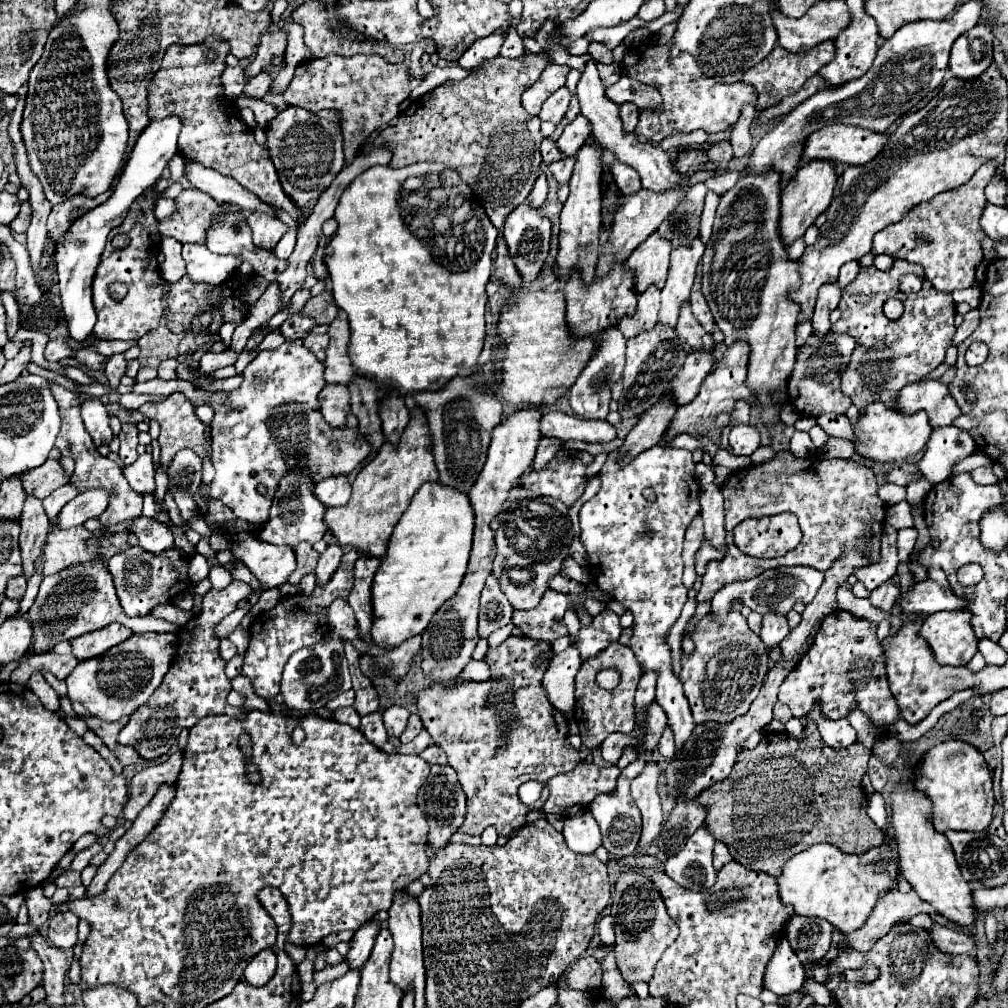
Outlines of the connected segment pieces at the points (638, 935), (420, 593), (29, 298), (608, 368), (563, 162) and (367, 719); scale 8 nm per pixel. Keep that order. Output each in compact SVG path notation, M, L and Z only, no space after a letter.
M625 869L613 885L611 915L615 919L613 951L617 969L621 971L621 975L627 975L627 983L631 985L639 981L649 981L663 951L673 945L679 935L677 923L669 917L661 893L657 893L657 887L651 879L643 877L635 869Z
M427 481L415 493L407 513L399 519L393 529L389 549L375 573L373 581L373 641L381 647L397 647L407 637L423 633L429 625L433 613L455 595L461 585L461 579L467 569L471 539L475 529L475 513L471 509L471 501L467 493L453 489L449 485L439 485L439 481Z
M17 245L15 253L11 253L17 263L17 297L23 305L35 305L41 298L41 289L33 279L33 271L29 267L29 253L25 245Z
M617 327L605 329L601 335L601 345L597 347L595 355L575 381L575 385L569 391L569 403L577 417L583 419L605 419L609 413L609 401L611 401L611 385L621 379L625 365L625 337Z
M563 157L563 159L553 161L553 163L549 165L549 169L551 169L551 173L555 175L555 179L557 179L559 185L569 181L571 171L573 171L573 165L575 165L575 157Z
M379 711L361 717L361 733L367 737L367 741L371 741L377 747L383 747L389 741L389 735L387 735L387 731L383 727Z

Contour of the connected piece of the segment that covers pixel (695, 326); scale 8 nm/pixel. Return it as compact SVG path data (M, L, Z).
M685 301L685 305L681 305L681 315L677 321L677 335L679 335L679 345L687 353L713 347L713 337L695 321L695 317L691 313L691 305L687 301Z

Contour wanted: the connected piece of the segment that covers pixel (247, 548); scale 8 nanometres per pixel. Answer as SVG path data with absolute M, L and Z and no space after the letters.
M229 528L232 548L239 552L239 559L249 567L249 571L263 583L263 587L271 589L287 581L289 573L295 569L295 555L293 549L283 545L277 547L257 539L252 533L244 529Z

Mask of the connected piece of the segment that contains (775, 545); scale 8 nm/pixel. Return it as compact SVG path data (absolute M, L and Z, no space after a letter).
M793 513L745 519L735 527L735 545L751 557L781 557L801 541Z

